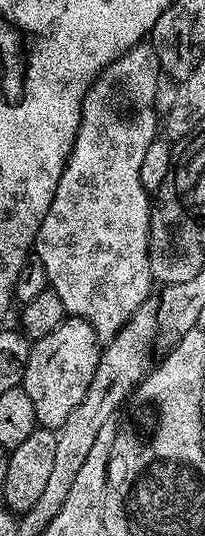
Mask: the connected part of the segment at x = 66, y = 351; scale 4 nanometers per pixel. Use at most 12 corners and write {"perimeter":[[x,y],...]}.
{"perimeter":[[64,319],[29,347],[22,387],[39,427],[82,402],[102,344]]}

